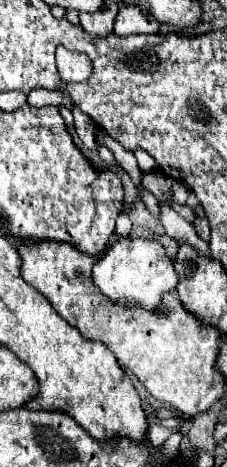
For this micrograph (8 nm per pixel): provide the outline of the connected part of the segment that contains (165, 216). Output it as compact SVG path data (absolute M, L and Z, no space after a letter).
M159 204L159 222L163 224L165 232L167 232L173 240L179 242L181 238L185 238L185 240L191 242L197 250L201 250L203 254L209 256L209 246L207 246L207 242L203 242L203 240L197 236L195 228L193 228L189 222L185 222L169 204Z

